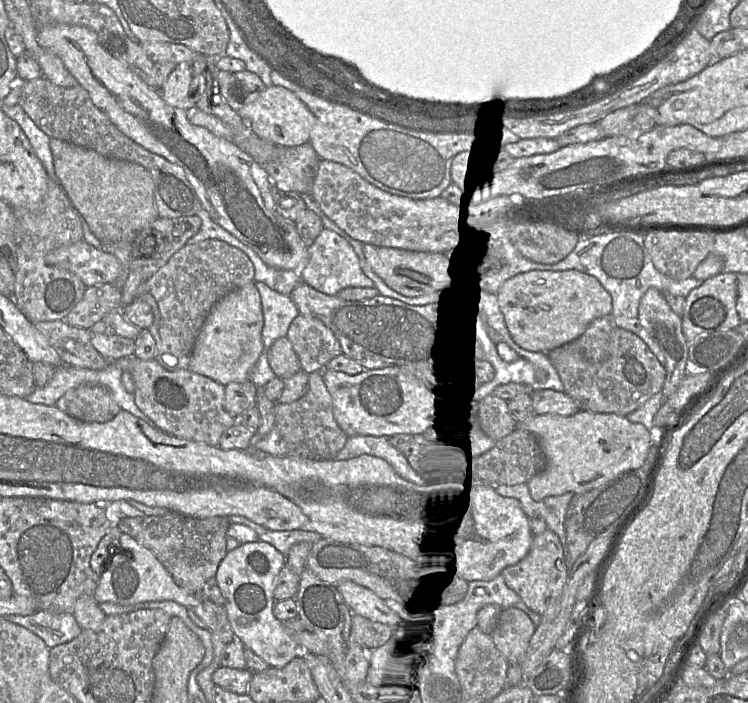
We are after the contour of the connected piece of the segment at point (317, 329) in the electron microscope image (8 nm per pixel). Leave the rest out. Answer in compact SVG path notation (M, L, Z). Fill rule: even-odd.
M299 314L291 322L287 337L307 374L323 371L332 359L342 354L332 330L308 315Z

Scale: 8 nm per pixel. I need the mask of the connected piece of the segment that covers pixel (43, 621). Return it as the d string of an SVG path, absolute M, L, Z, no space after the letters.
M37 609L30 615L7 615L1 619L28 629L41 638L48 648L73 640L82 630L72 613Z

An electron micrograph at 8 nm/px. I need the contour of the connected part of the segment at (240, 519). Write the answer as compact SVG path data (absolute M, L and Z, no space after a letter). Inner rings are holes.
M232 515L228 517L231 523L243 524L253 529L259 536L261 541L273 545L285 557L288 555L290 548L299 542L316 543L321 538L320 534L313 531L305 530L287 530L277 531L265 528L254 521L240 515Z

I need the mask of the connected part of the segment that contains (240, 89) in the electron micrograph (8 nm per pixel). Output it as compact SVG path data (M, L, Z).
M248 70L218 71L218 95L236 112L255 101L266 89L261 79Z

